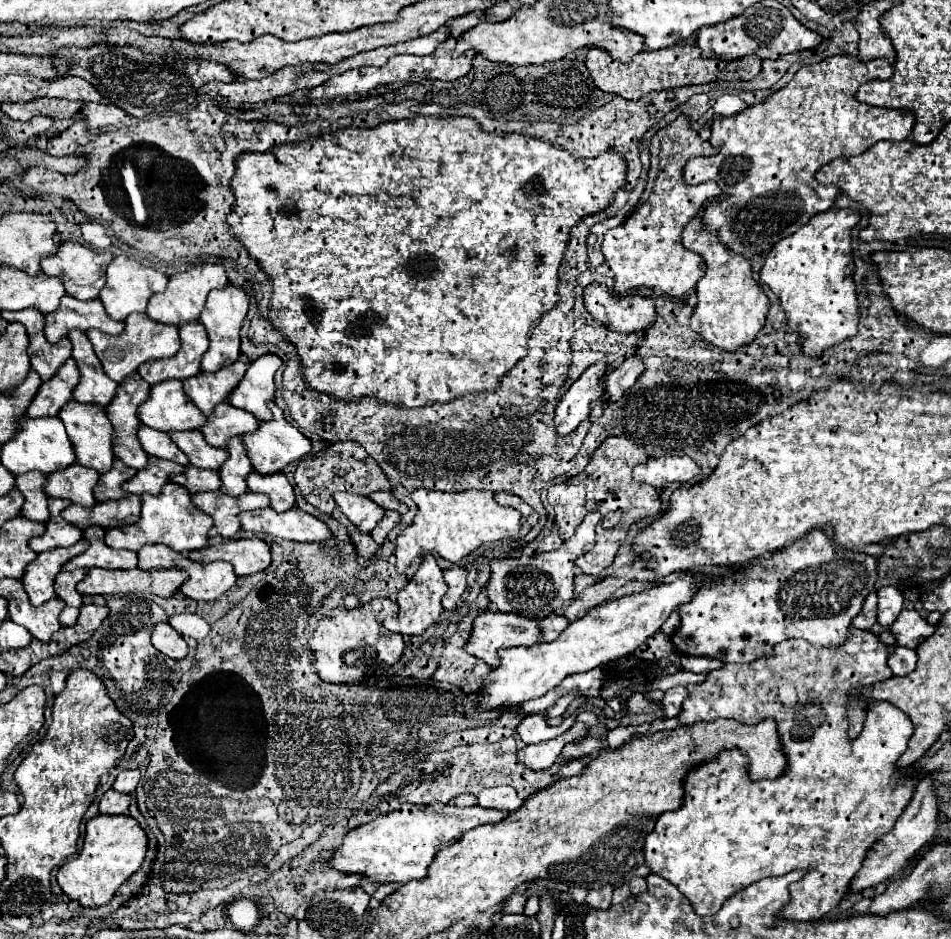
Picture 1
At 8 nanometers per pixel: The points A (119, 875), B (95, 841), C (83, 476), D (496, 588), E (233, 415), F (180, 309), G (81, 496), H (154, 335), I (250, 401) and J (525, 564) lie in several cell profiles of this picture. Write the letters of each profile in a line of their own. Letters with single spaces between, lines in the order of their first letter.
A B
C G
D J
E
F
H
I

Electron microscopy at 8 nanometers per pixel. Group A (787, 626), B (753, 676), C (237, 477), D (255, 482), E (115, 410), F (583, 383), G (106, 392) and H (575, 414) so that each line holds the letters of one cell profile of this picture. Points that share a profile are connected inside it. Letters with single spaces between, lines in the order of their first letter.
A
B
C
D
E
F H
G

